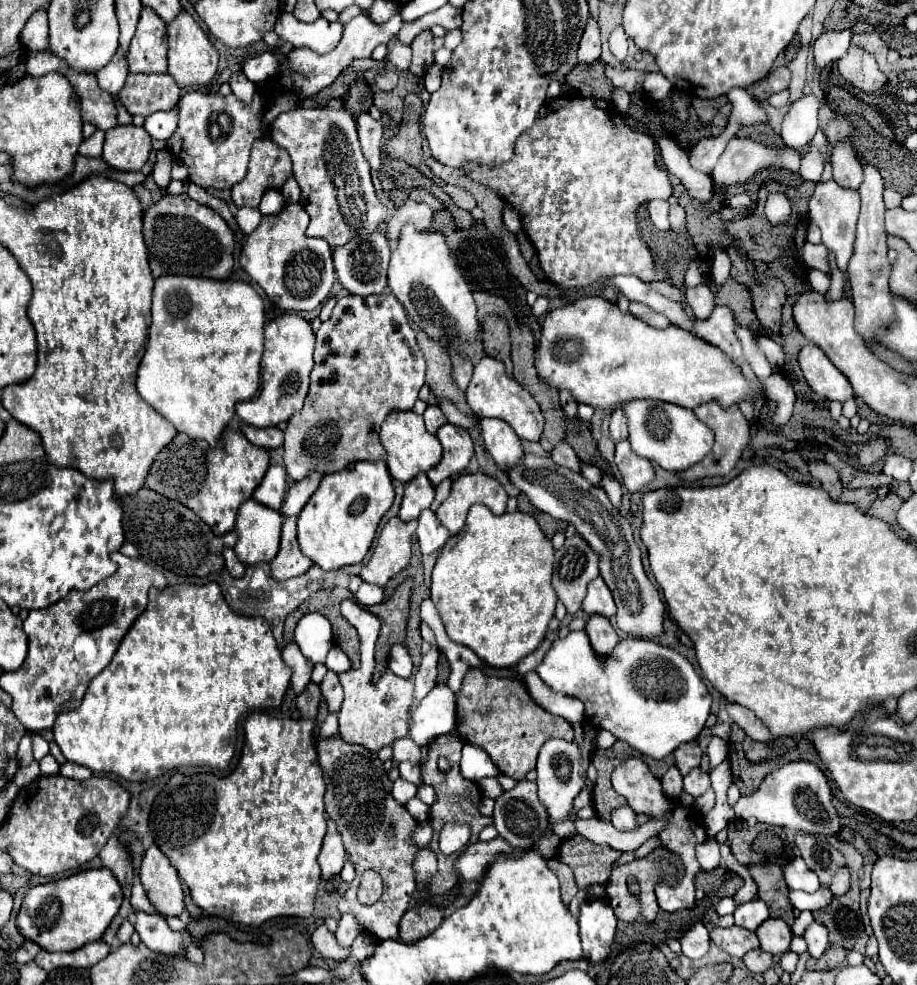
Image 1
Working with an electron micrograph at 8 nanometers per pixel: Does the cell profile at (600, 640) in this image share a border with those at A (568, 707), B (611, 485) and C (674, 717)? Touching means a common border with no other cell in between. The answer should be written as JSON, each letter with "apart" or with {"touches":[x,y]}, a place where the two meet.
{"A":"apart","B":"apart","C":{"touches":[592,647]}}

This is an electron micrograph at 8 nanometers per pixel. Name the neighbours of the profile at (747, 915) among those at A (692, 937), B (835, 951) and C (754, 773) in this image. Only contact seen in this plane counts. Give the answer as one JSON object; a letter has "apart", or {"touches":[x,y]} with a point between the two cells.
{"A":"apart","B":"apart","C":"apart"}

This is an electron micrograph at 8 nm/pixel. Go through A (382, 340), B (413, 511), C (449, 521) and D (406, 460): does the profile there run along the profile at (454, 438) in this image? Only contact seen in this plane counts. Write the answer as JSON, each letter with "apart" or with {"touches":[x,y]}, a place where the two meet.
{"A":"apart","B":{"touches":[429,480]},"C":{"touches":[457,475]},"D":{"touches":[441,455]}}

